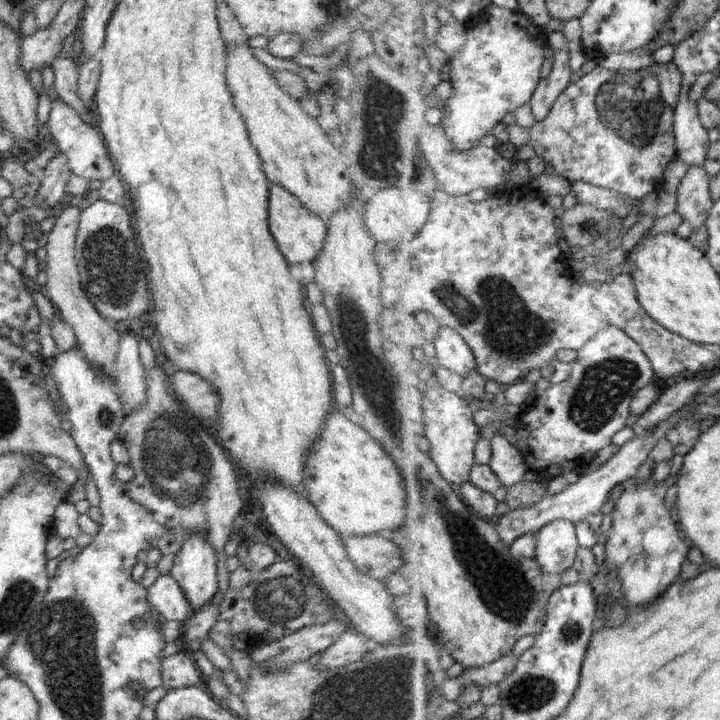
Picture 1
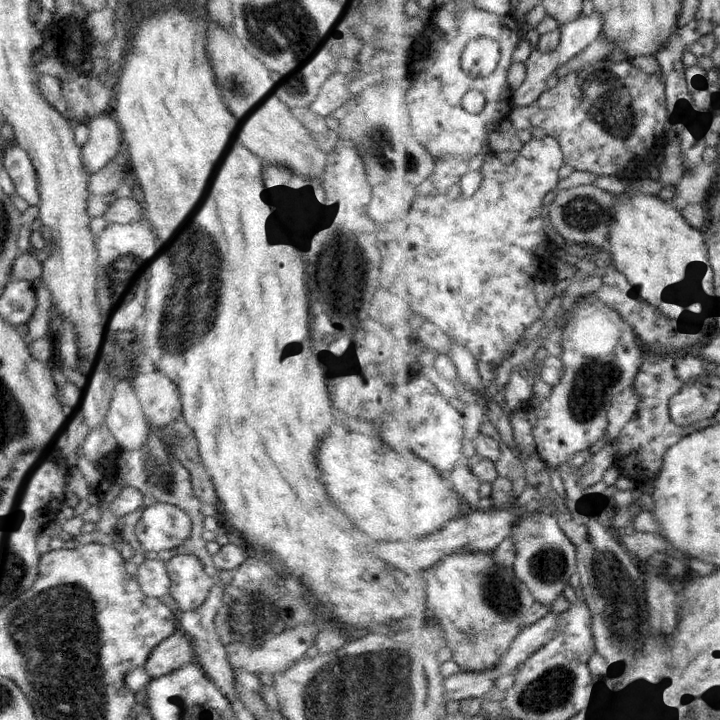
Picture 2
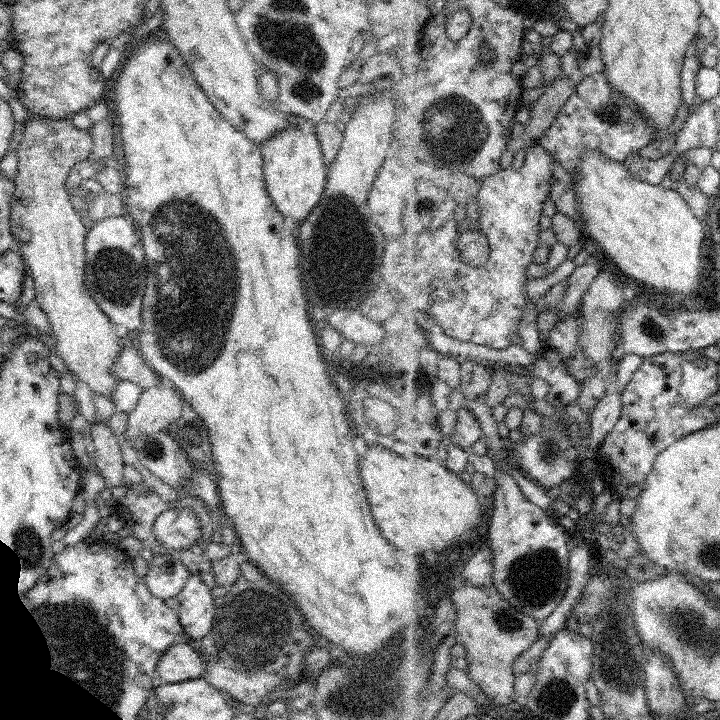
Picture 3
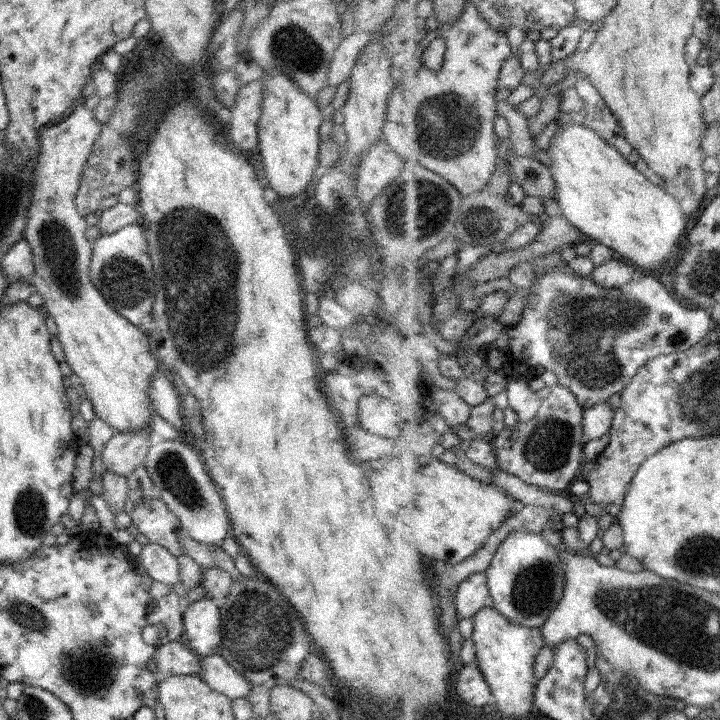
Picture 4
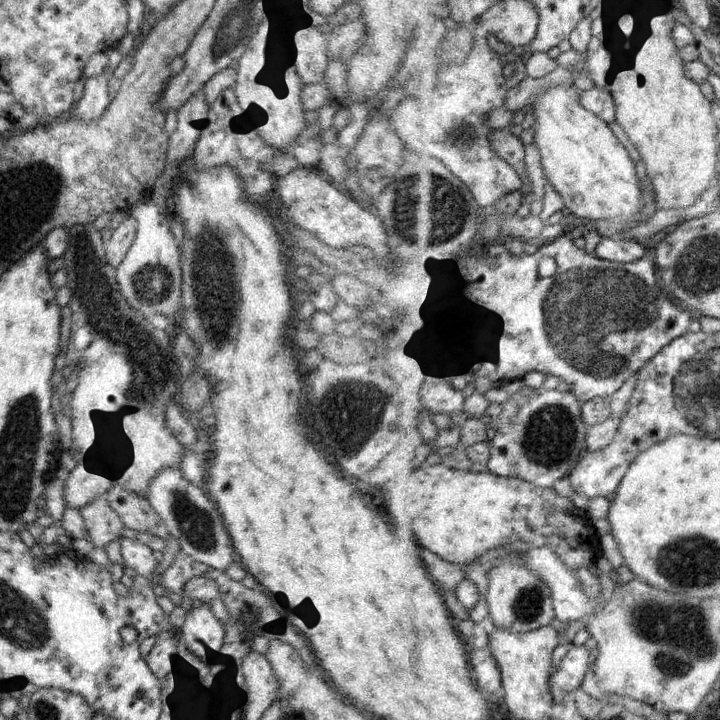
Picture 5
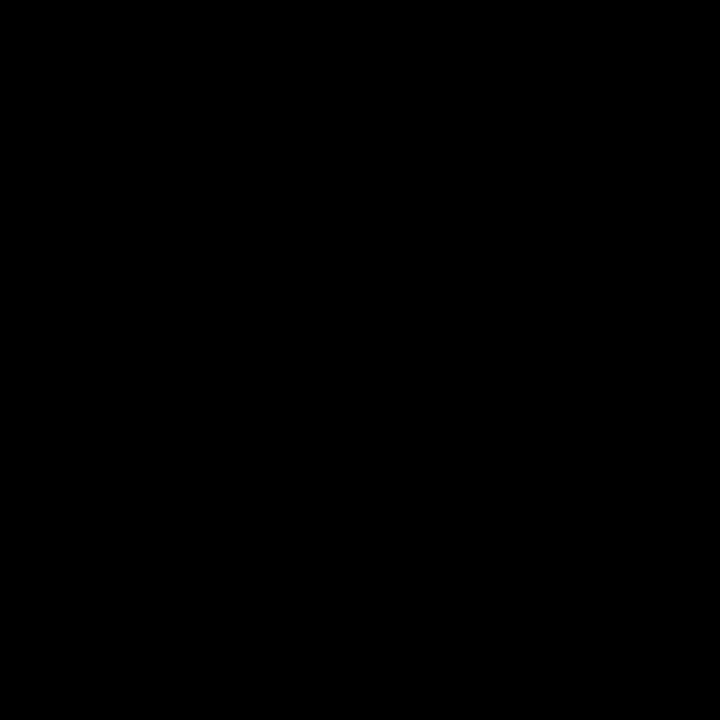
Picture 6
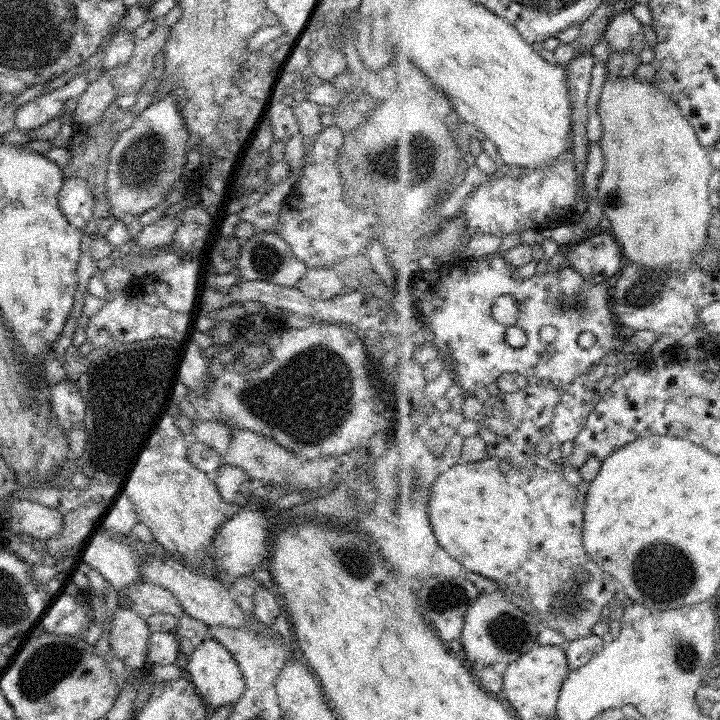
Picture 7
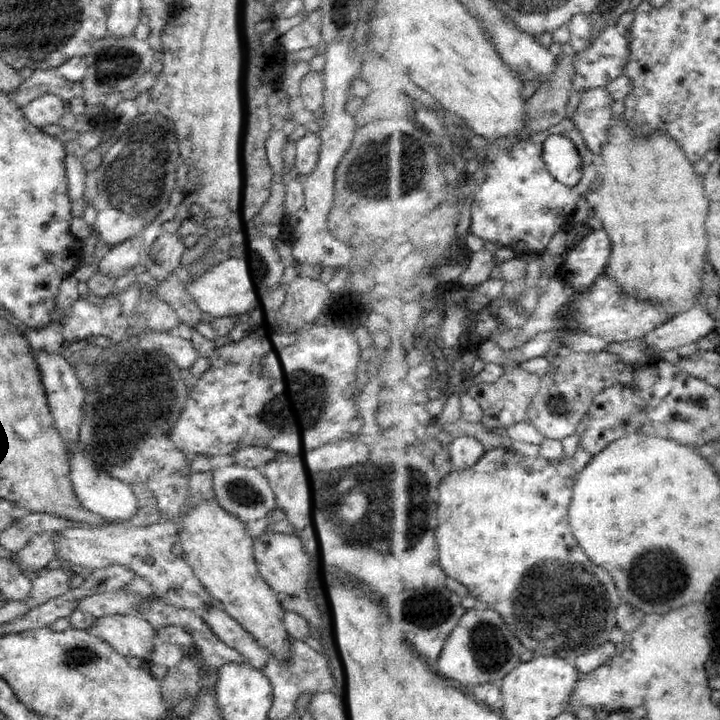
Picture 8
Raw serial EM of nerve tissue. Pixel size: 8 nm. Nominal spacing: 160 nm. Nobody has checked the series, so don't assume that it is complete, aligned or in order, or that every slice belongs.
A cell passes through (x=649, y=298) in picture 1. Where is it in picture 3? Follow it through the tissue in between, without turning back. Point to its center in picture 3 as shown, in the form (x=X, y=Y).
(x=655, y=236)

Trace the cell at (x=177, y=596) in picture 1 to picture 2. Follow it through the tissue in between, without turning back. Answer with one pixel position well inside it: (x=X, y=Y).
(x=154, y=583)

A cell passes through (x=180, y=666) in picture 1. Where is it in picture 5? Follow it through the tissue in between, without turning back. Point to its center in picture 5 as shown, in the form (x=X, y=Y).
(x=162, y=659)

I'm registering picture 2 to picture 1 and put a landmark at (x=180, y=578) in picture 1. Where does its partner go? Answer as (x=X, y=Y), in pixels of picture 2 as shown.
(x=173, y=570)

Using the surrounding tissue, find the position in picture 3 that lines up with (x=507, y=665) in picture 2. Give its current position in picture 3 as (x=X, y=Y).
(x=499, y=668)

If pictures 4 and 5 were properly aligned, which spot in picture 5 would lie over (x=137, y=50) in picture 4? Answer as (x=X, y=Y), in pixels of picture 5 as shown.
(x=136, y=47)

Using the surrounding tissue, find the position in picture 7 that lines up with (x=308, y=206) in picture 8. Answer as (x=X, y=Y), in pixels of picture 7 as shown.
(x=309, y=194)

